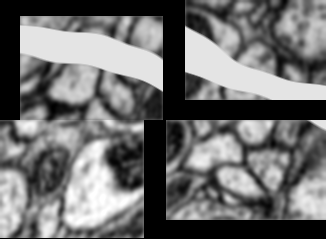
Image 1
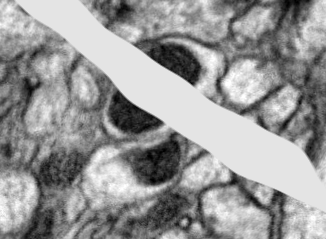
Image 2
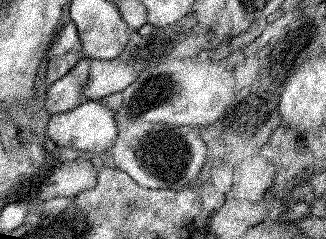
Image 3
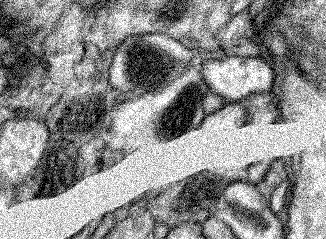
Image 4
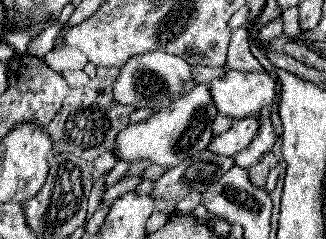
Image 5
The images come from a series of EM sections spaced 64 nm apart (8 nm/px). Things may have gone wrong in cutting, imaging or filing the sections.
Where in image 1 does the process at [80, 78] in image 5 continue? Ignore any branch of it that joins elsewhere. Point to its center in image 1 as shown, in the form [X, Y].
[120, 96]

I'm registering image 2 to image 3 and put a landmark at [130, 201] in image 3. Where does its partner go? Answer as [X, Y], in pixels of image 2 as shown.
[191, 18]

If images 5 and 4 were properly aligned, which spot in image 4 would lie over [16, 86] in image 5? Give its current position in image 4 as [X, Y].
[15, 83]

